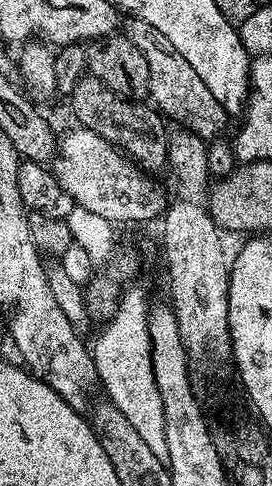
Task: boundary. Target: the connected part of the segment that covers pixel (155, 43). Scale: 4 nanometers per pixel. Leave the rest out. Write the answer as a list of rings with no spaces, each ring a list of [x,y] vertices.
[[[130,18],[127,23],[124,26],[126,37],[132,40],[132,44],[136,44],[136,48],[140,48],[140,52],[144,52],[144,60],[148,62],[149,101],[167,119],[179,118],[182,121],[179,123],[196,137],[203,140],[217,139],[221,135],[218,133],[228,122],[228,115],[224,108],[220,108],[220,104],[216,104],[212,92],[208,92],[204,85],[204,80],[196,76],[192,64],[188,64],[188,60],[184,60],[184,56],[180,56],[180,52],[176,52],[176,48],[172,48],[172,44],[168,44],[168,40],[164,40],[164,36],[156,32],[156,28],[152,28],[152,24],[144,24],[144,20],[139,18]]]

